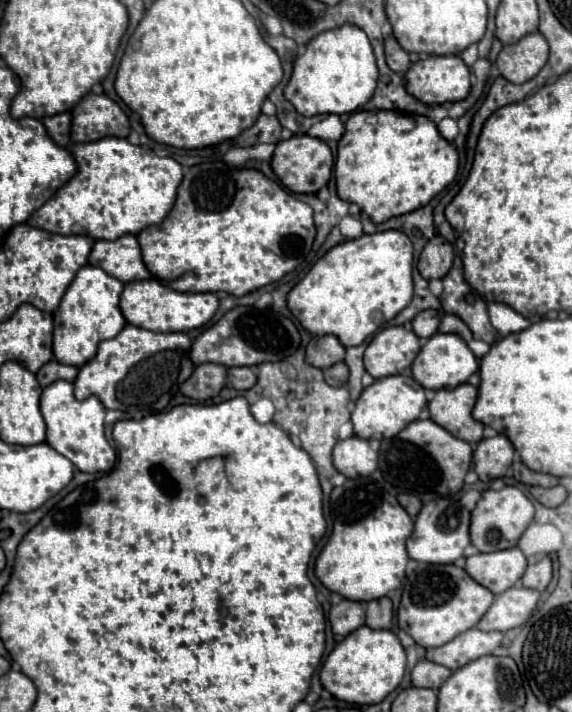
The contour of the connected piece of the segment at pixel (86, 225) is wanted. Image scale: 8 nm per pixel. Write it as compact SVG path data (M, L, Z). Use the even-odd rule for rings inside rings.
M113 136L89 144L75 144L73 156L79 164L77 174L27 224L55 234L87 234L95 240L117 240L119 236L139 234L147 226L161 224L175 204L183 170L169 156L161 158L153 150Z

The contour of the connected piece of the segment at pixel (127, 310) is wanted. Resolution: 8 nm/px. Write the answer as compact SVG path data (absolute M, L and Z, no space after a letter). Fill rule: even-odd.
M141 280L125 286L121 294L121 310L129 324L151 330L151 332L189 332L205 326L219 308L219 300L213 292L187 294L167 288L159 280Z

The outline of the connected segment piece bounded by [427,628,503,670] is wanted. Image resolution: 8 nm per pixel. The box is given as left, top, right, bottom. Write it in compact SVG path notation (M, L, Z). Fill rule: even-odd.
M471 628L439 648L429 648L427 660L457 670L471 660L491 654L497 646L501 646L501 640L503 640L503 632L483 632Z

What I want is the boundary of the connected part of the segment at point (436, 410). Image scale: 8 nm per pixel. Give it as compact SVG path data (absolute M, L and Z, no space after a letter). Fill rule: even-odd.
M461 384L451 390L437 390L435 398L429 402L431 420L453 436L477 444L483 438L483 424L477 422L471 412L477 402L477 388L471 384Z

